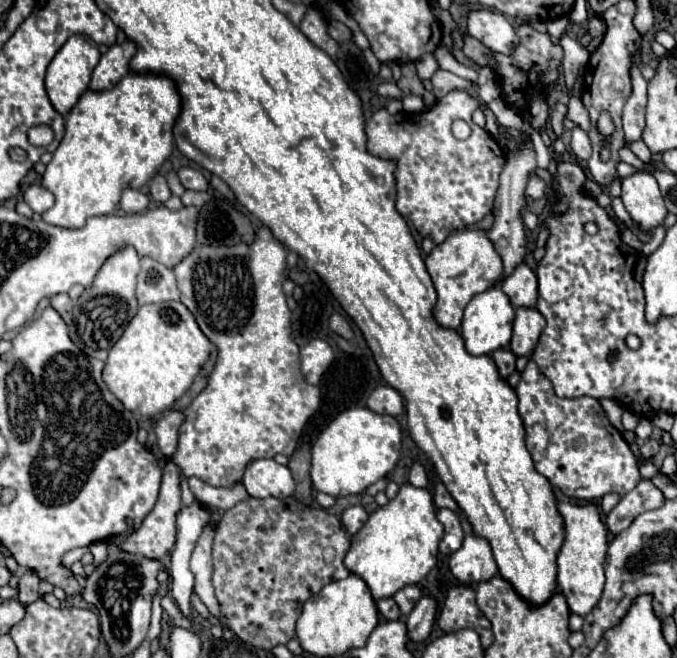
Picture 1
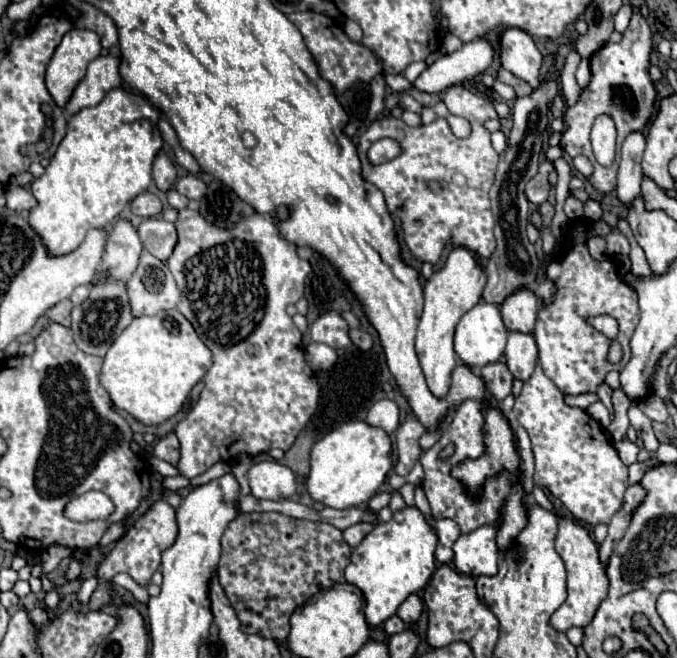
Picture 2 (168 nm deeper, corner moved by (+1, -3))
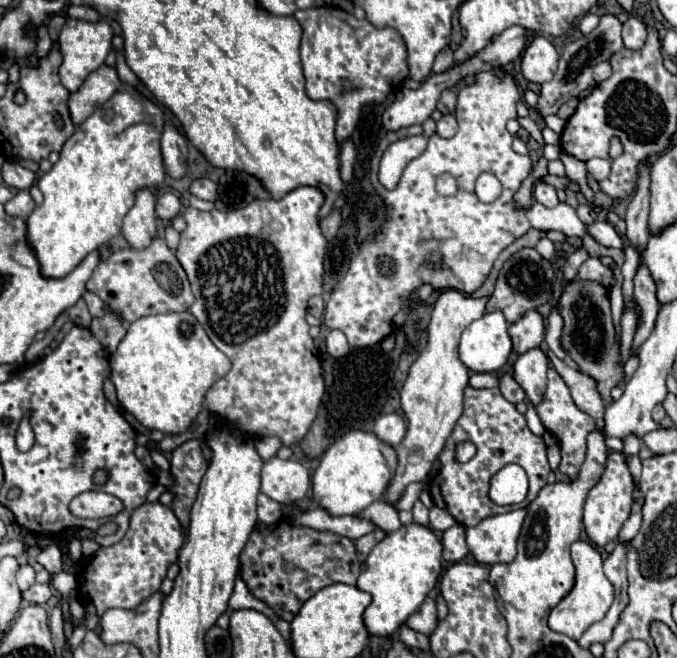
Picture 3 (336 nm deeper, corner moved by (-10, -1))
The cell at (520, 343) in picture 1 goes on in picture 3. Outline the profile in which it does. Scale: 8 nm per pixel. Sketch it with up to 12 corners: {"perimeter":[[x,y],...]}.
{"perimeter":[[548,356],[516,358],[514,378],[536,406],[546,390]]}

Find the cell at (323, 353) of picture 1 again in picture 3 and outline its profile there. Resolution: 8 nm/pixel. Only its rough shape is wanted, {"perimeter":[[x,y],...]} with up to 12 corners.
{"perimeter":[[340,330],[326,334],[326,350],[332,358],[350,352],[346,336]]}

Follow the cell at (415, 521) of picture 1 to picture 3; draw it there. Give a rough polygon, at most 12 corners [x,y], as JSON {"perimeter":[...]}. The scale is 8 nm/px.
{"perimeter":[[412,522],[386,534],[356,584],[368,632],[394,634],[436,586],[442,542]]}

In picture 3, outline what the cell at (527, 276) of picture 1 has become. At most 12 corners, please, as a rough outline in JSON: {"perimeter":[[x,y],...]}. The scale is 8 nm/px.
{"perimeter":[[538,310],[510,324],[514,350],[522,354],[544,340]]}

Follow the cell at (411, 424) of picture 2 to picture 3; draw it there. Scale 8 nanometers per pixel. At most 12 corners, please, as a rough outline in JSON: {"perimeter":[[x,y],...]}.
{"perimeter":[[440,292],[400,392],[390,504],[426,480],[462,414],[464,328],[488,296]]}

